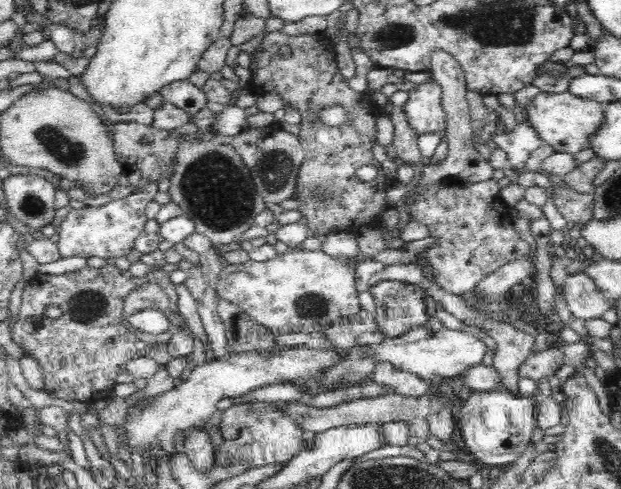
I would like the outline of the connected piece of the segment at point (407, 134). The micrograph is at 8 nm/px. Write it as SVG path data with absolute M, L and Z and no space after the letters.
M395 106L390 113L392 123L394 124L393 147L397 158L401 159L407 165L417 165L421 163L421 152L417 145L418 136L408 127L402 114L402 106Z

